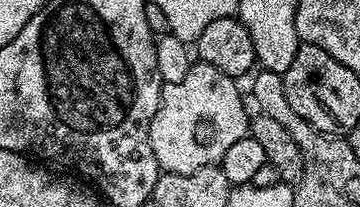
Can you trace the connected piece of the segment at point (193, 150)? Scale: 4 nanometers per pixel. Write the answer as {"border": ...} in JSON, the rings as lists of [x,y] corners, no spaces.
{"border":[[[196,61],[189,68],[188,74],[177,80],[177,84],[166,84],[159,91],[159,107],[151,121],[151,147],[160,171],[169,174],[188,174],[197,172],[206,166],[219,166],[225,151],[237,140],[248,137],[249,113],[243,98],[239,95],[240,83],[225,76],[213,64]]]}

